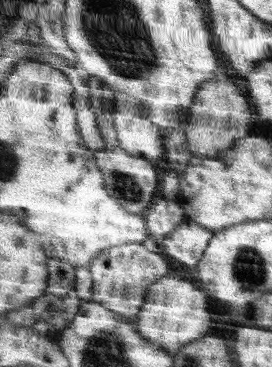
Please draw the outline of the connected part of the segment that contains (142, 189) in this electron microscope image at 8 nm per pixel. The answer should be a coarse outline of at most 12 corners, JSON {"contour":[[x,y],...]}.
{"contour":[[118,147],[97,161],[106,187],[134,214],[160,190],[157,164]]}

